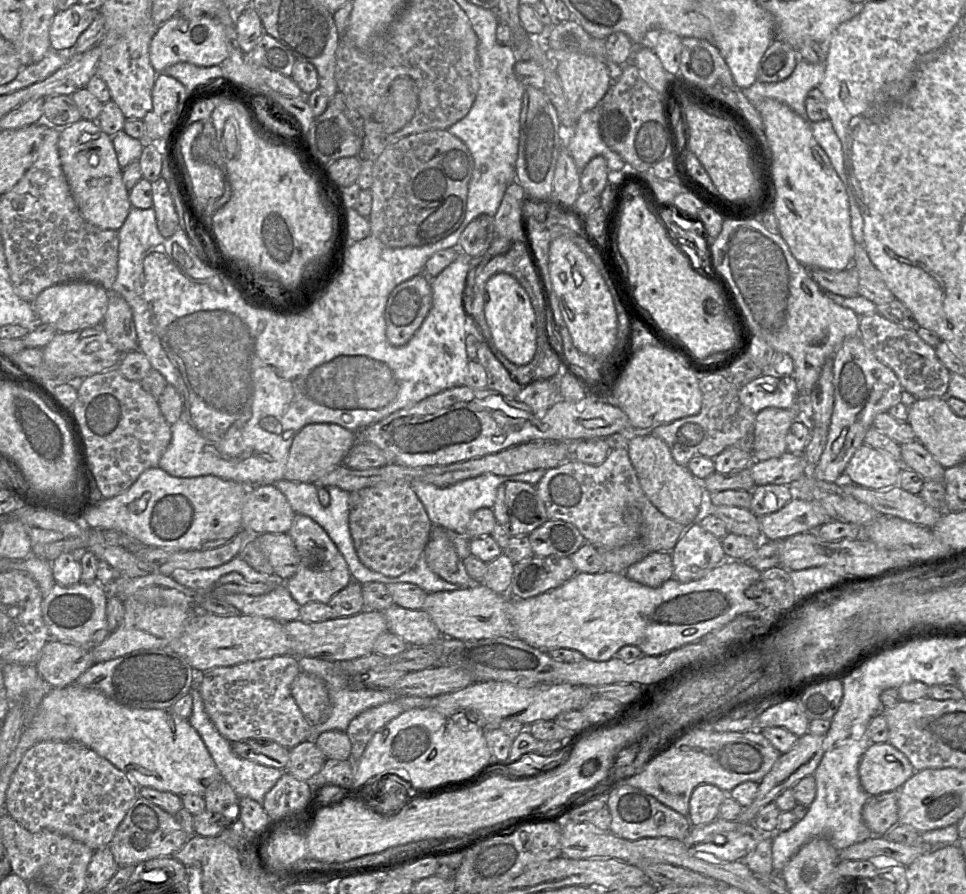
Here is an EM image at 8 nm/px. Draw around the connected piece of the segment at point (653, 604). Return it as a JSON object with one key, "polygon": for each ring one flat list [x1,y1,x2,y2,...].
{"polygon":[[726,559,700,579,682,583,674,578,652,588,628,579,625,573,604,571,596,574,577,572,559,587,527,599,510,600,510,618,513,636,530,646,548,652,552,649,577,650,584,658,607,661,625,645,638,647,642,654,658,656,692,643,715,631,735,617,758,610,760,606,747,596,747,590,761,576,756,568,742,561]]}

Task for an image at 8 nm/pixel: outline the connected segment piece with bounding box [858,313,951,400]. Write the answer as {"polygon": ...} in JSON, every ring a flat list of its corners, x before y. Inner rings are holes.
{"polygon":[[878,313,861,316,859,321,859,335,863,344,884,365,888,366,897,376,903,390,911,393,917,399,947,397,950,381,950,371,939,360,935,348,924,342,916,331,905,329,889,321]]}

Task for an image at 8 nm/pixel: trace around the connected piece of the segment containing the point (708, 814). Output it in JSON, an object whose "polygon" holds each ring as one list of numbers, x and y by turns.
{"polygon":[[712,784,697,786,690,797,689,820,692,826,708,824,719,817,720,806,728,794]]}

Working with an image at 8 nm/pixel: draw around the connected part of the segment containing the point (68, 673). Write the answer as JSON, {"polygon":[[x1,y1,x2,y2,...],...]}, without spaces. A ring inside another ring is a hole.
{"polygon":[[50,638,43,647,35,667,53,688,63,688,94,665,91,649]]}

